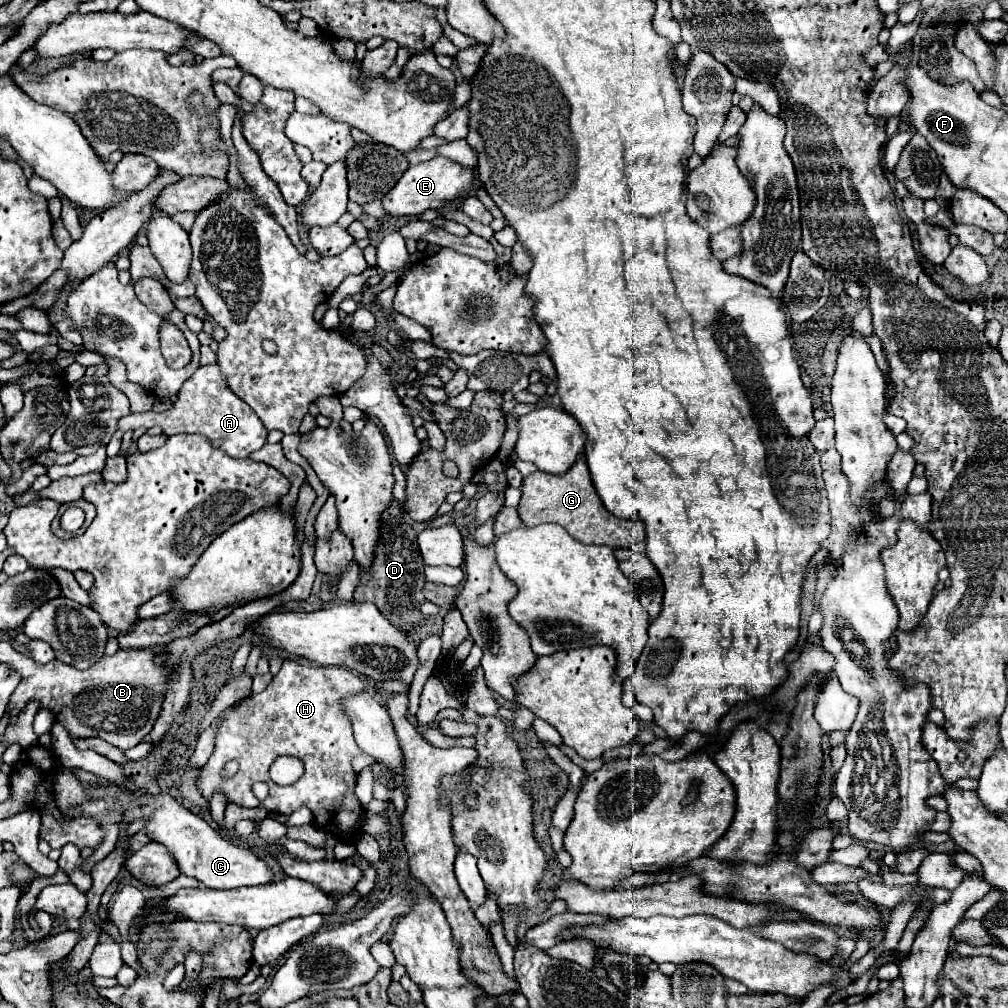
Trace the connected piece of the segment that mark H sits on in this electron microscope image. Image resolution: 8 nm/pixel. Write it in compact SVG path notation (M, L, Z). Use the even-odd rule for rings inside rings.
M285 660L279 674L273 676L271 684L267 686L265 692L261 694L251 694L249 698L241 700L237 706L225 710L225 720L221 722L215 738L215 752L211 754L209 762L201 768L197 788L199 792L209 800L217 788L223 788L227 794L229 802L235 802L239 806L255 808L255 806L265 806L269 812L279 812L279 814L291 814L301 806L309 806L311 812L315 814L315 826L333 832L341 840L355 840L359 832L359 822L361 822L361 804L355 796L355 782L357 782L357 772L351 768L351 760L357 754L363 754L361 748L357 748L355 738L353 738L353 728L351 722L343 710L343 698L363 690L363 682L359 676L345 668L325 668L317 664L299 664L293 660ZM279 756L295 756L305 764L305 774L301 780L297 780L291 786L277 786L269 778L269 766L273 764L275 758ZM229 760L239 760L239 772L233 778L221 778L221 770ZM255 782L265 782L269 786L269 796L259 802L257 796L253 794L251 786Z

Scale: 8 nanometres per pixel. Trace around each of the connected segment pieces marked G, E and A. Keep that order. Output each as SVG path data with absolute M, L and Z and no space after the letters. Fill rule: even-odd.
M579 458L573 468L561 476L545 474L541 470L529 474L523 480L523 498L519 504L519 518L523 526L533 528L545 522L553 522L559 526L565 526L567 532L583 544L605 544L611 548L631 548L645 540L645 528L643 522L637 520L637 532L631 532L627 526L631 526L627 520L621 520L613 516L597 496L597 490L593 486L589 468L583 458Z
M437 156L429 162L421 162L417 166L409 166L407 172L401 176L401 180L395 184L393 190L389 190L383 198L383 208L389 216L409 216L409 214L423 214L425 210L441 210L447 202L467 196L471 190L473 172L465 170L457 162Z
M217 364L201 366L181 388L177 402L171 410L165 410L161 414L157 412L143 412L143 414L129 414L121 420L119 428L123 432L137 430L137 428L151 428L161 426L167 436L175 434L203 434L211 440L215 448L221 448L233 458L247 458L251 452L259 450L267 442L267 430L257 418L257 414L237 398L229 386L225 384L225 378L219 374Z

